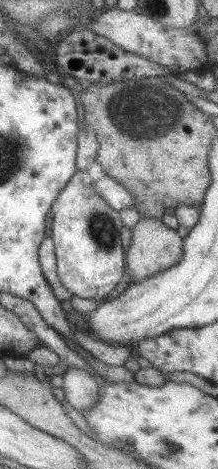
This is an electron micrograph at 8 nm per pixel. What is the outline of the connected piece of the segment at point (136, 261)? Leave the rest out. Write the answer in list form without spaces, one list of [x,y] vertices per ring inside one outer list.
[[[141,216],[135,227],[131,229],[131,232],[131,244],[126,256],[132,282],[145,280],[158,272],[163,272],[183,258],[184,239],[179,236],[176,230],[165,226],[162,219]]]

